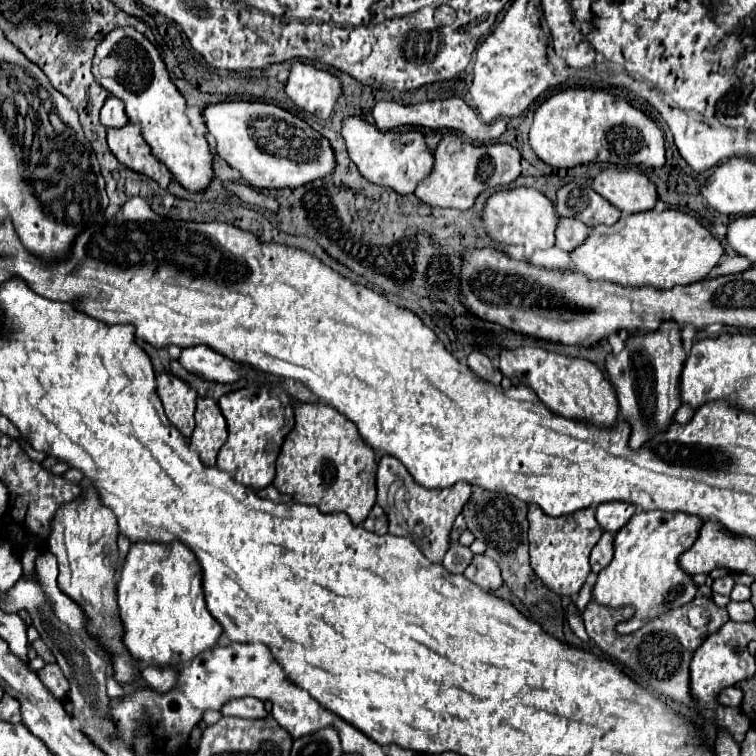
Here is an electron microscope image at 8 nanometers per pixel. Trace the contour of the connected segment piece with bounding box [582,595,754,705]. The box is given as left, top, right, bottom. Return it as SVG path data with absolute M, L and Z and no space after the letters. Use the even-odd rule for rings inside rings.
M696 597L694 601L678 607L678 609L670 609L666 613L662 613L660 617L648 621L648 625L644 625L642 629L630 633L630 635L618 635L614 629L614 613L610 609L610 615L604 615L604 607L590 601L582 619L586 625L586 633L588 637L610 657L614 657L618 663L622 663L624 667L628 667L646 687L650 687L652 691L674 699L678 703L688 705L692 701L690 697L690 677L688 677L688 663L694 655L694 651L702 645L702 639L706 639L710 633L716 633L728 619L734 621L754 621L754 607L750 601L742 601L742 603L734 603L730 601L728 607L716 607L710 599L706 597ZM692 607L700 607L704 611L704 623L702 625L692 625L688 619L688 611Z

